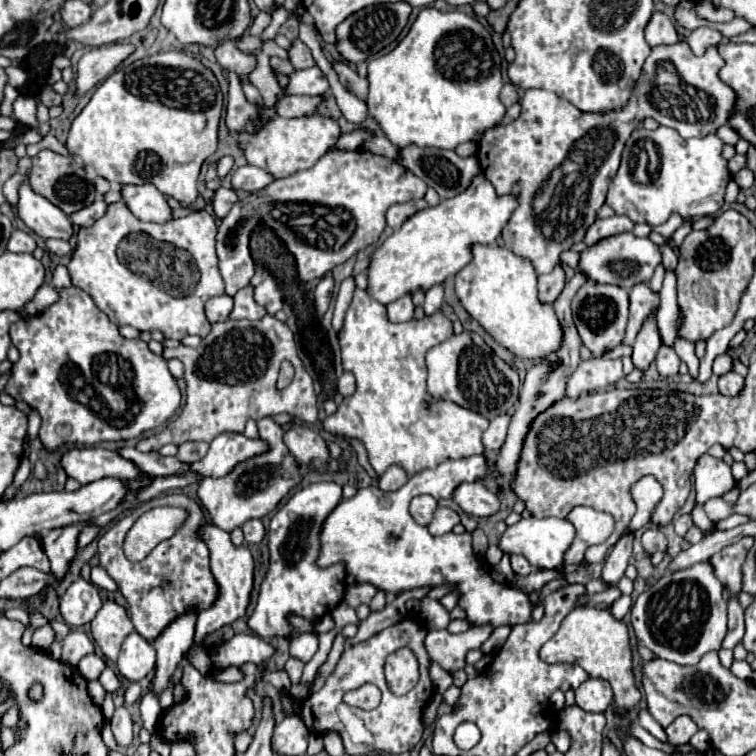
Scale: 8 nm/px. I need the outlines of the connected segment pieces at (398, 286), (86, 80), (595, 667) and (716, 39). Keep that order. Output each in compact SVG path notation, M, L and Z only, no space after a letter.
M478 175L464 193L454 199L446 199L436 207L418 211L380 247L374 249L370 255L366 291L378 303L388 305L404 295L414 295L418 289L426 293L430 287L440 285L448 277L454 277L470 263L470 245L492 245L516 205L518 203L514 197L498 197L490 181L484 175Z
M106 45L106 47L96 47L90 49L88 53L82 55L76 67L76 77L74 77L74 95L82 97L88 93L92 87L96 87L100 81L104 81L114 69L134 51L132 45Z
M574 607L564 617L556 635L542 645L540 659L546 663L576 663L590 677L608 681L614 689L616 711L636 707L640 701L640 691L636 689L634 673L632 673L632 653L630 653L628 627L622 621L614 619L608 609Z
M704 27L704 29L692 31L684 41L690 45L690 51L694 55L702 55L708 47L716 47L722 41L722 35L720 35L720 31L712 31L712 29Z

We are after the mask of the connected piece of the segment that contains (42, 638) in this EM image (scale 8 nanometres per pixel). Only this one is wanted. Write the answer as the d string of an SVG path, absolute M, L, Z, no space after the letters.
M46 623L46 625L42 625L42 627L38 627L38 629L34 631L32 645L38 645L38 649L44 649L44 651L46 651L46 649L52 645L54 639L56 639L56 633L54 633L52 625Z

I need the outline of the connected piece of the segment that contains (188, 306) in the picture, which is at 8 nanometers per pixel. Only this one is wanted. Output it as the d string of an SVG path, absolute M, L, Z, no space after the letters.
M122 201L112 203L108 205L106 215L92 227L80 227L68 271L72 285L90 293L114 325L130 325L138 331L158 329L168 339L182 339L186 335L206 337L210 333L210 323L204 315L204 303L210 297L224 293L216 257L216 223L206 211L194 211L168 223L144 223L136 219Z

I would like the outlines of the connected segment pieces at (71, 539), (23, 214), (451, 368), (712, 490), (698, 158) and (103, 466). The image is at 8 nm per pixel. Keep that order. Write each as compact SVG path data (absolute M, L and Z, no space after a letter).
M68 525L68 527L46 533L42 539L44 551L52 563L52 575L58 581L62 581L70 571L70 565L76 557L76 549L78 549L78 535L80 535L78 527Z
M22 183L18 189L20 201L16 205L18 217L26 223L30 231L40 235L42 239L70 239L74 235L70 219L52 205L46 197L32 191L28 183Z
M462 331L432 347L426 355L428 365L428 393L434 401L452 401L464 409L478 411L482 417L492 419L510 413L518 401L520 379L516 369L506 365L478 333Z
M702 455L694 465L694 489L696 503L706 503L710 497L722 497L734 487L730 465L722 459Z
M658 127L656 131L636 129L624 147L622 163L610 183L606 203L616 215L626 215L634 223L648 225L664 223L670 213L680 213L684 219L714 215L724 205L724 191L730 181L722 147L724 143L716 135L682 139L670 127Z
M74 447L62 453L60 465L68 477L86 485L102 477L120 477L130 481L138 477L140 469L120 457L116 451L108 451L102 447Z

